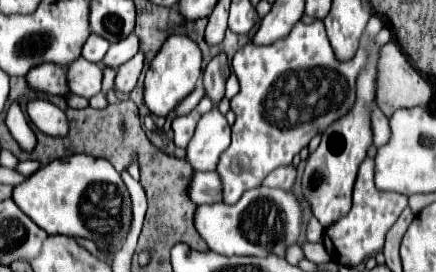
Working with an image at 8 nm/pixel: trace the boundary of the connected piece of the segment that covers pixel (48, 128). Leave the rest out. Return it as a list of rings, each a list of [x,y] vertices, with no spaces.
[[[31,99],[27,103],[27,115],[33,121],[33,125],[47,135],[63,137],[69,131],[65,113],[47,99]]]

